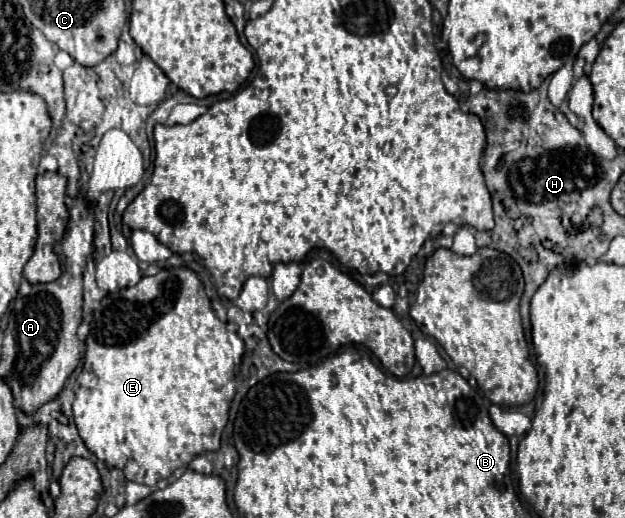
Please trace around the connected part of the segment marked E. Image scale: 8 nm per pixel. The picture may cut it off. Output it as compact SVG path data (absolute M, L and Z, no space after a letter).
M179 268L179 270L159 270L155 276L143 276L139 284L133 288L123 288L115 294L107 294L97 308L93 310L93 328L87 336L87 348L85 348L85 358L83 358L83 372L79 374L75 382L75 402L73 402L73 418L79 430L81 440L85 446L107 466L121 468L125 472L127 480L133 480L137 484L145 486L157 486L159 480L167 480L173 476L177 468L187 468L193 456L209 452L209 450L219 450L219 438L221 432L227 424L227 414L231 400L235 396L235 366L239 366L245 345L243 340L227 328L223 320L217 318L215 310L211 308L211 302L203 290L203 284L199 276L189 270L189 268Z

